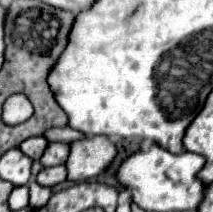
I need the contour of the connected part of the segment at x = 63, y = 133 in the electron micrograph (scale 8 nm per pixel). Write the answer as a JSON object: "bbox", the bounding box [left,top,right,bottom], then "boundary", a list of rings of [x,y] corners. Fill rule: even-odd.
{"bbox":[44,126,84,144],"boundary":[[[70,126],[64,128],[50,128],[44,132],[44,138],[48,138],[48,142],[64,142],[64,144],[72,144],[76,142],[76,138],[84,138],[84,134],[76,132]]]}

